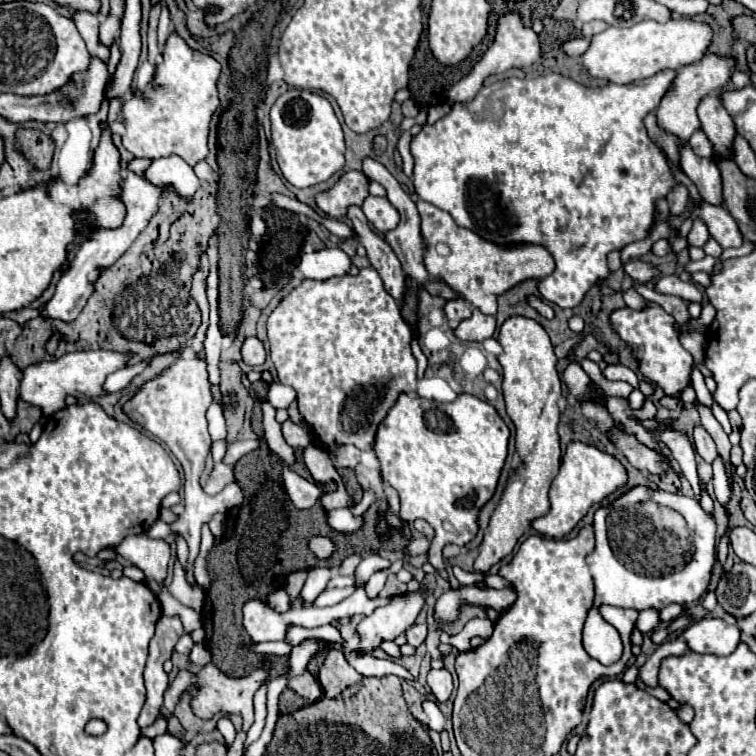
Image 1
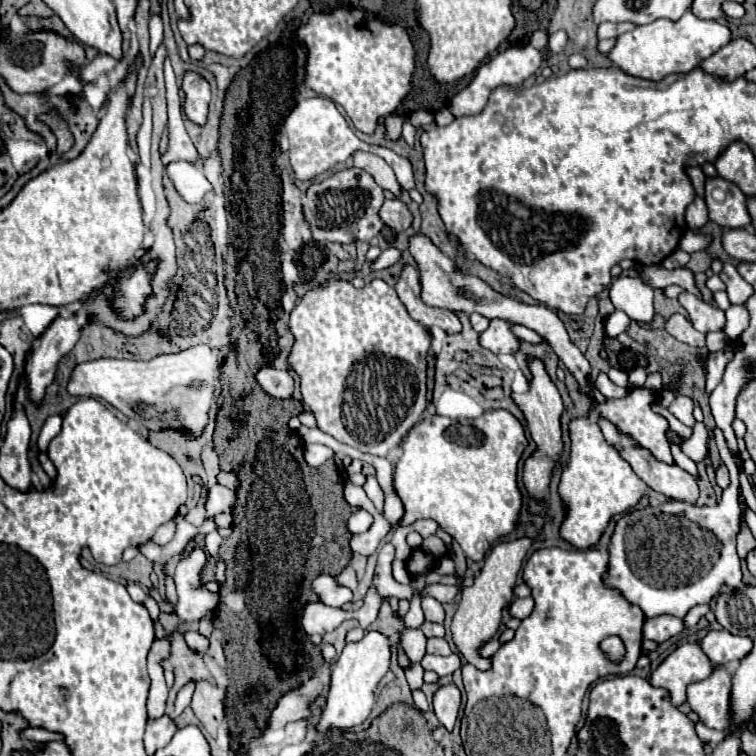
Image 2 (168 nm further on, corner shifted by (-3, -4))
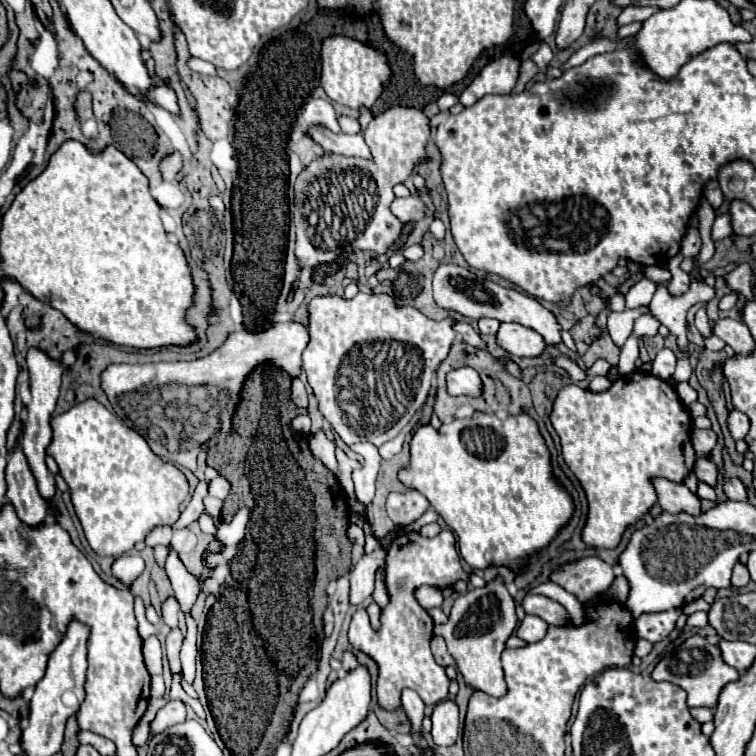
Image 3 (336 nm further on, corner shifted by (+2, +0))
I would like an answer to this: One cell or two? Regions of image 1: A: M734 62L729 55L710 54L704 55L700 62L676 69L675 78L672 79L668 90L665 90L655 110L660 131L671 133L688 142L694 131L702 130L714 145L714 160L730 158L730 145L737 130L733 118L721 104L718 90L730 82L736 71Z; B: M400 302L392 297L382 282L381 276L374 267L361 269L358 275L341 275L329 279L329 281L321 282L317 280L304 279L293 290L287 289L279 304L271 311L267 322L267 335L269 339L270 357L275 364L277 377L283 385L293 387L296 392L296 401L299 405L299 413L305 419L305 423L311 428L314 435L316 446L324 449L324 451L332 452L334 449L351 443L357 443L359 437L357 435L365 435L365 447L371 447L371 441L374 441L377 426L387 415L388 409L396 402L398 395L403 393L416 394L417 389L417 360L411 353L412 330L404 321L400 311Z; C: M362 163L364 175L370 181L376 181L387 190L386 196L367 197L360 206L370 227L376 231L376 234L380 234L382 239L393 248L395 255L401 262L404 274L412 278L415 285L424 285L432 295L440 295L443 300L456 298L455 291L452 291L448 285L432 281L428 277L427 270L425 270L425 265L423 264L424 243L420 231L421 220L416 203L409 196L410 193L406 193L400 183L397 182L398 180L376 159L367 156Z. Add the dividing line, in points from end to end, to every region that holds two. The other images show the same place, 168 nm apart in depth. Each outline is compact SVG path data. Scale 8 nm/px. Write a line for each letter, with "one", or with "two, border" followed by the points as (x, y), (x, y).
A: two, border (717, 92), (709, 92), (696, 105), (700, 129)
B: one
C: two, border (386, 195), (386, 198), (398, 213), (399, 220), (393, 228), (381, 235)

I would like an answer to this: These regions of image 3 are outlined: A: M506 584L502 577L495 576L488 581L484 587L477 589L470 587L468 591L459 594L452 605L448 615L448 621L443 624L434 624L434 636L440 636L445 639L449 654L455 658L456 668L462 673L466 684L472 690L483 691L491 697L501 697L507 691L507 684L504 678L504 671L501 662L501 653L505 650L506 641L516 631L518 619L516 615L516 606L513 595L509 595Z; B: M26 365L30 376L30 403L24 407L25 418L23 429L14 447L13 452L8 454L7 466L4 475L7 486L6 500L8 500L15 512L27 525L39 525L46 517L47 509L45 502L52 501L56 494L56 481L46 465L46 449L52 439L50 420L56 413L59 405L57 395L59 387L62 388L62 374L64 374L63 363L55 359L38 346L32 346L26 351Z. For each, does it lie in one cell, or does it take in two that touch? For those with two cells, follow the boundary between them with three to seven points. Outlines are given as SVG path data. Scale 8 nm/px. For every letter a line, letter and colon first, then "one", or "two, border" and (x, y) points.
A: one
B: two, border (18, 444), (34, 476), (38, 493), (45, 501)

